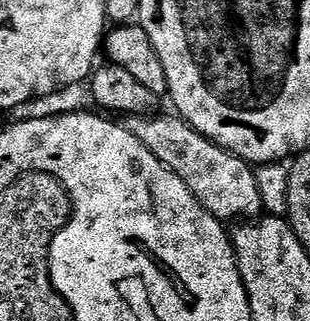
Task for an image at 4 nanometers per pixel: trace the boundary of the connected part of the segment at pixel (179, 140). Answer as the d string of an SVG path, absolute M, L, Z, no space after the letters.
M177 115L158 117L125 118L126 130L141 148L152 151L168 171L184 179L184 187L202 206L223 223L241 222L254 219L263 212L262 189L258 186L258 177L249 161L221 149L214 141L209 141L203 133L198 133Z

